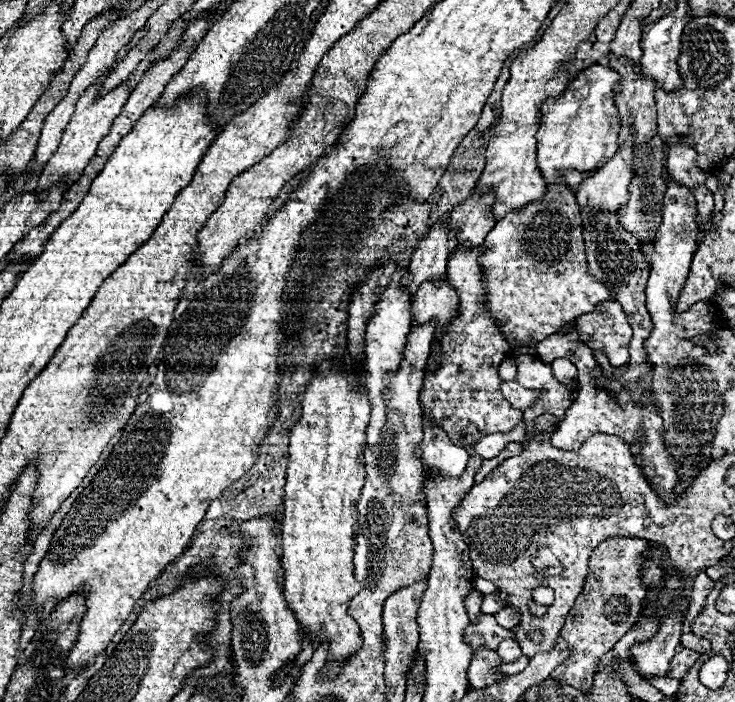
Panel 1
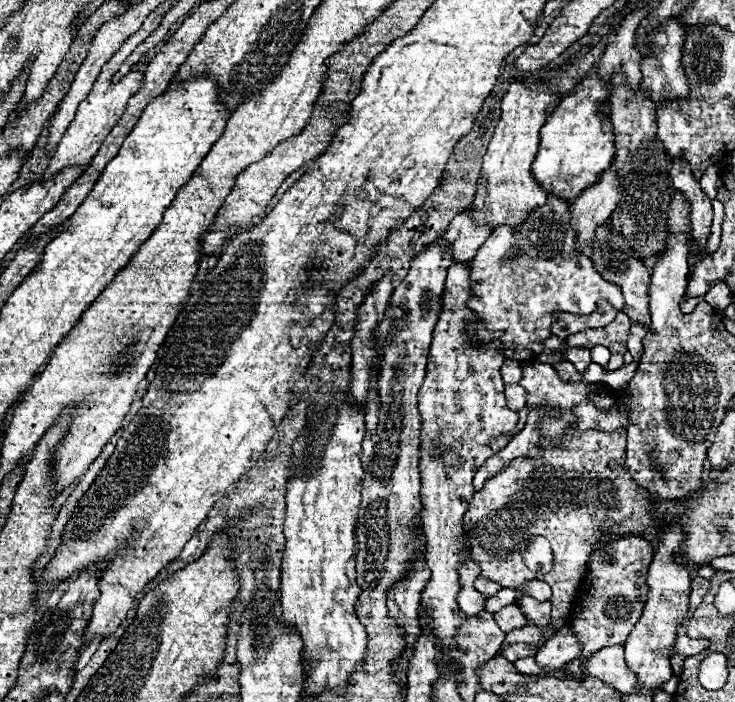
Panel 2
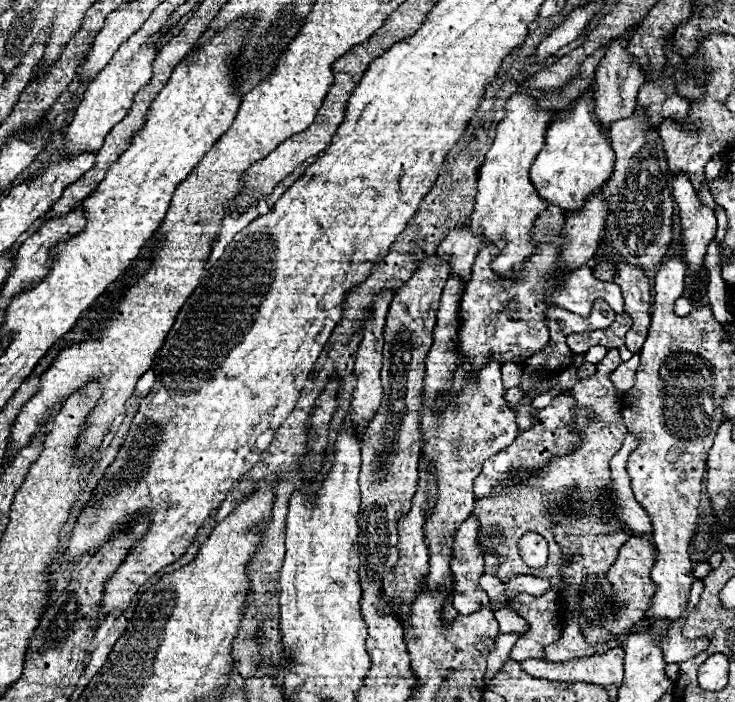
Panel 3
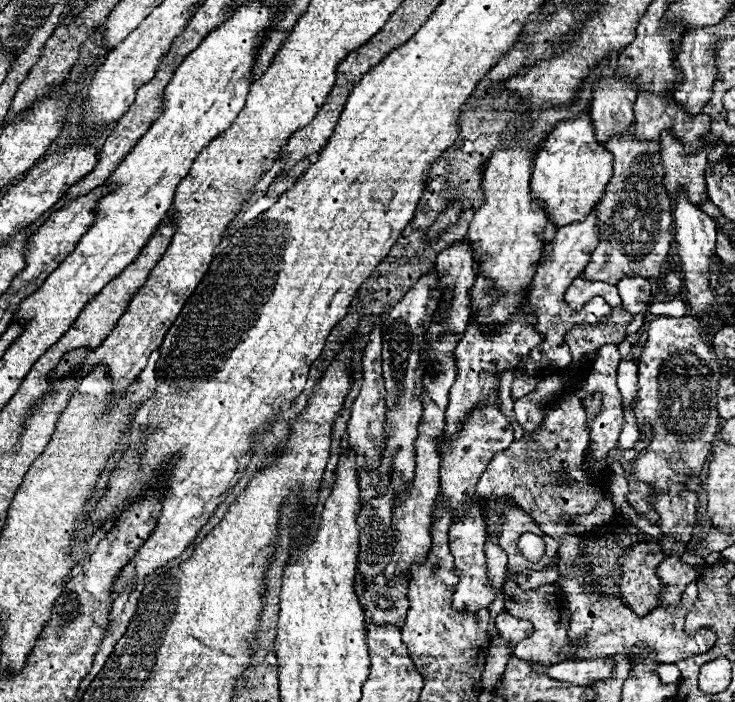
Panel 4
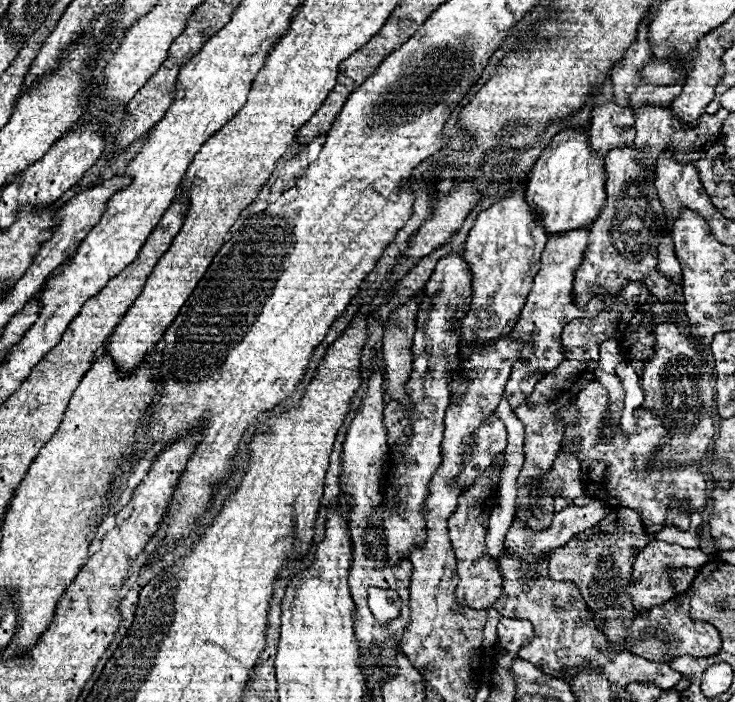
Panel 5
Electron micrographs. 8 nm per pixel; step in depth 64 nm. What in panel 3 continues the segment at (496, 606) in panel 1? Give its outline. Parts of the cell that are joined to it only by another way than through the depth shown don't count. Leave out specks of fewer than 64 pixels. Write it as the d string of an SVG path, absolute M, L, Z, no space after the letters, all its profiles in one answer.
M538 576L512 578L506 584L506 596L512 598L518 592L526 592L526 594L532 594L532 596L542 596L548 590L548 584L550 584L550 580L544 580L544 578L538 578Z

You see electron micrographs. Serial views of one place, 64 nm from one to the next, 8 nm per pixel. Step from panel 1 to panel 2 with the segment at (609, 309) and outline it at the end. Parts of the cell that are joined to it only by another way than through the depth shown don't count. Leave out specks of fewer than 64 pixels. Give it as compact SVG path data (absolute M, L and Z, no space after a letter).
M617 311L616 320L604 328L595 328L578 332L578 334L570 334L566 338L566 342L570 342L570 346L586 346L586 348L594 348L594 346L606 346L612 354L624 354L626 352L626 340L630 334L630 318L622 311Z

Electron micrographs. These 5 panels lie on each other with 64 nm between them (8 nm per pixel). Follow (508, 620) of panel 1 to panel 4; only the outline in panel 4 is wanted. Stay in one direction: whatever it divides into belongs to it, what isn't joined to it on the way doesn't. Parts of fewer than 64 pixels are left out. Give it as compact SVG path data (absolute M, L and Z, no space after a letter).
M506 612L499 614L495 619L496 628L500 638L504 638L508 642L510 648L514 648L522 638L530 636L530 622L528 620L521 620L513 617Z

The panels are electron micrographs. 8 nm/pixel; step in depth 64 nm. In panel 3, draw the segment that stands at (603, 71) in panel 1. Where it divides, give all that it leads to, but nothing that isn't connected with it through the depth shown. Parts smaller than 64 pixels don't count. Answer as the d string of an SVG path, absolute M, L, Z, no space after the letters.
M592 88L572 106L570 112L566 112L560 118L554 118L546 130L544 136L544 148L536 156L530 178L534 188L538 190L538 196L548 202L562 208L566 216L582 210L586 204L586 198L590 194L596 194L604 188L608 178L612 176L612 164L614 164L614 150L608 144L608 136L600 132L600 122L594 114L594 92Z

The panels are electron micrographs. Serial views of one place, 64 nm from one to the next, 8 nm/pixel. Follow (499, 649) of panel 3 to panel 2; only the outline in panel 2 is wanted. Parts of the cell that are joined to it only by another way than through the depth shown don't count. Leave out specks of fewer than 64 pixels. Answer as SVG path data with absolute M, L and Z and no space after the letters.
M528 624L526 628L520 628L520 630L508 632L506 638L504 638L504 644L502 644L500 652L498 652L498 656L502 654L502 650L504 650L506 646L510 646L510 644L514 644L514 642L530 642L530 644L540 644L540 646L542 646L542 632L540 632L538 626L532 626L532 624Z

